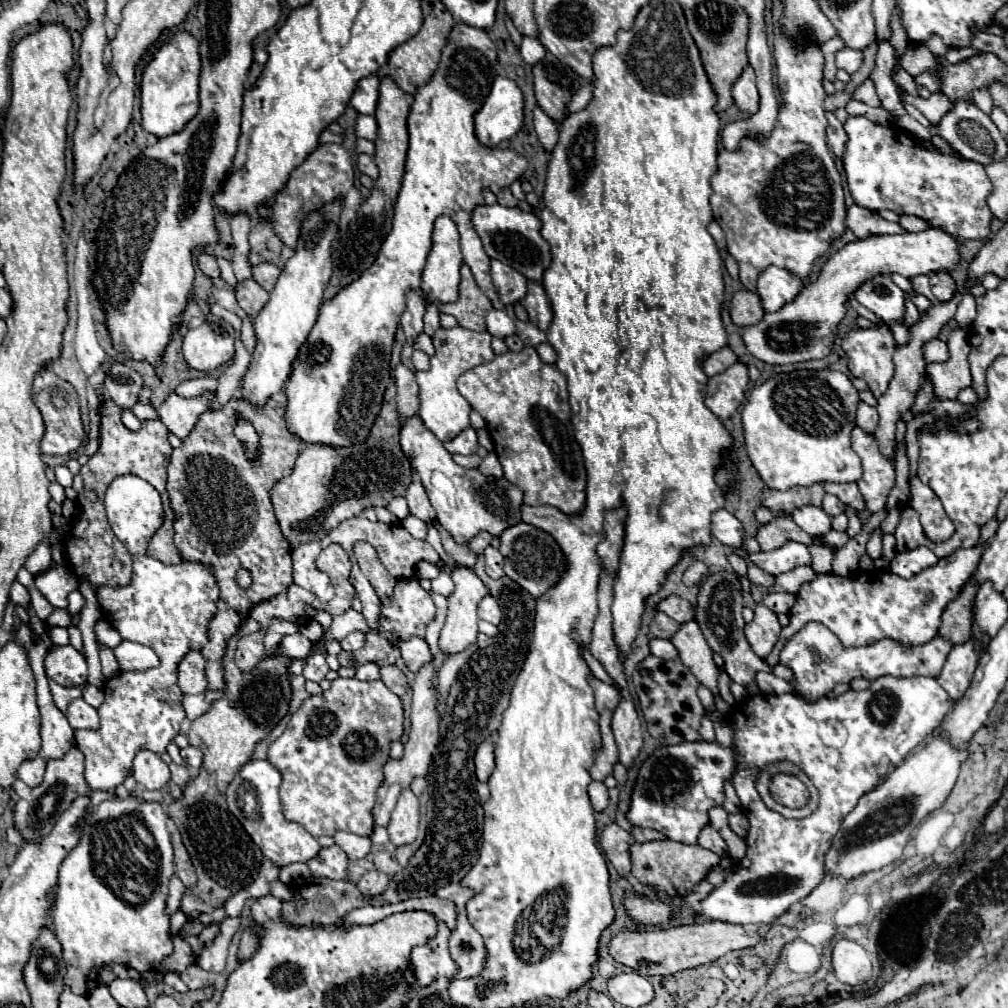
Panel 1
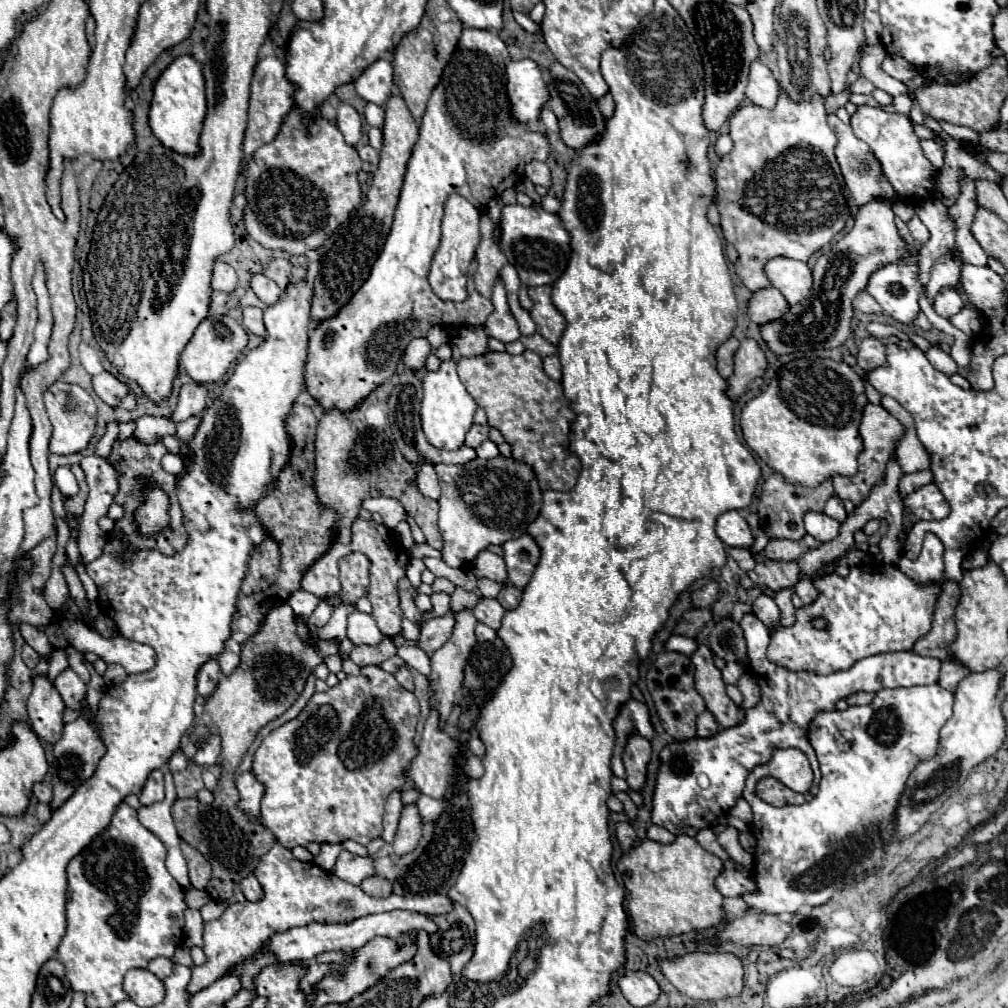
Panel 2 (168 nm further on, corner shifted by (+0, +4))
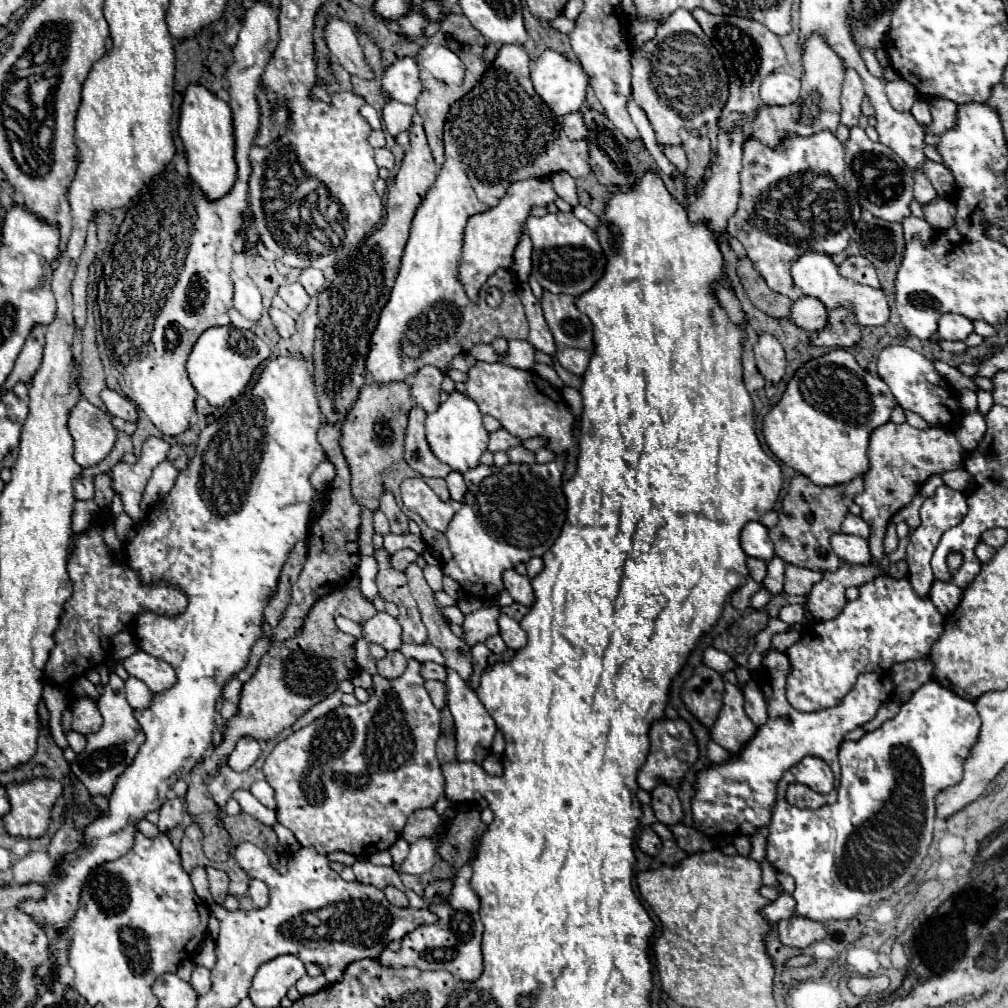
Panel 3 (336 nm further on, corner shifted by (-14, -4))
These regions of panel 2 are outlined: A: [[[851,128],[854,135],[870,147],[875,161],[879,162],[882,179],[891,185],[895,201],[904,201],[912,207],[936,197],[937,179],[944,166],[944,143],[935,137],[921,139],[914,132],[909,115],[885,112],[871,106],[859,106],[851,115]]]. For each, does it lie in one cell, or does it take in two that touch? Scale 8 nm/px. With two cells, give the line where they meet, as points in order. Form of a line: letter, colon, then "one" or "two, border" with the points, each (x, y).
A: two, border (921, 139), (919, 143), (923, 154), (938, 171)

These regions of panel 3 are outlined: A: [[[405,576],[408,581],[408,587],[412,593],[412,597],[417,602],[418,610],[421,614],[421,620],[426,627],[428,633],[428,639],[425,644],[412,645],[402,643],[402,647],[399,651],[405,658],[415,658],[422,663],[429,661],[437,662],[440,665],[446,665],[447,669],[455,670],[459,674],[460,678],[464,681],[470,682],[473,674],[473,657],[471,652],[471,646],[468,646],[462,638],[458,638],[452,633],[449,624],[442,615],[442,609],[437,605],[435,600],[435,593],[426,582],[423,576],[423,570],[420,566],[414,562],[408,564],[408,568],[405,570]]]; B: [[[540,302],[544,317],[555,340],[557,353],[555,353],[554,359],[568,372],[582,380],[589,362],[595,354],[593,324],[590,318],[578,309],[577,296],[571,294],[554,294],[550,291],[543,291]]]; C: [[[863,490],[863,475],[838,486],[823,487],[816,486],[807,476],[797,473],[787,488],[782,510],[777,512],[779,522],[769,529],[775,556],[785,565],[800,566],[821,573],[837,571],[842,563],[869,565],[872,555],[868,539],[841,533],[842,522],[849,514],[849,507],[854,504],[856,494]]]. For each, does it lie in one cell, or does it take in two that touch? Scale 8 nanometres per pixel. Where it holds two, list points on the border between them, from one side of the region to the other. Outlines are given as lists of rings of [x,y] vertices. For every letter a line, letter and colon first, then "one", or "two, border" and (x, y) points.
A: two, border (426, 641), (433, 644), (439, 650), (445, 664)
B: one
C: two, border (841, 533), (835, 533), (830, 538), (830, 544), (842, 562)

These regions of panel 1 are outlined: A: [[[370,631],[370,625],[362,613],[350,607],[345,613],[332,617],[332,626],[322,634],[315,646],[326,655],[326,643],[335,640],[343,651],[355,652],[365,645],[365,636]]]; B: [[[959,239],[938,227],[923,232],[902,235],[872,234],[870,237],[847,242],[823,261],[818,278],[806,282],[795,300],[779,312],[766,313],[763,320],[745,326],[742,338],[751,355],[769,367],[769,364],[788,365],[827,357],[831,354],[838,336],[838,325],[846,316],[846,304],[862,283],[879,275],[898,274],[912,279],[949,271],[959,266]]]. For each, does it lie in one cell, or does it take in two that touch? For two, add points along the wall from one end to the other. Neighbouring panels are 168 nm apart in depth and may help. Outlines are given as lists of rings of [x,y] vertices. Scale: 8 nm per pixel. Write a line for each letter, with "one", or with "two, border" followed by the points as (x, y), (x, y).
A: two, border (366, 633), (363, 630), (354, 630), (339, 643)
B: one

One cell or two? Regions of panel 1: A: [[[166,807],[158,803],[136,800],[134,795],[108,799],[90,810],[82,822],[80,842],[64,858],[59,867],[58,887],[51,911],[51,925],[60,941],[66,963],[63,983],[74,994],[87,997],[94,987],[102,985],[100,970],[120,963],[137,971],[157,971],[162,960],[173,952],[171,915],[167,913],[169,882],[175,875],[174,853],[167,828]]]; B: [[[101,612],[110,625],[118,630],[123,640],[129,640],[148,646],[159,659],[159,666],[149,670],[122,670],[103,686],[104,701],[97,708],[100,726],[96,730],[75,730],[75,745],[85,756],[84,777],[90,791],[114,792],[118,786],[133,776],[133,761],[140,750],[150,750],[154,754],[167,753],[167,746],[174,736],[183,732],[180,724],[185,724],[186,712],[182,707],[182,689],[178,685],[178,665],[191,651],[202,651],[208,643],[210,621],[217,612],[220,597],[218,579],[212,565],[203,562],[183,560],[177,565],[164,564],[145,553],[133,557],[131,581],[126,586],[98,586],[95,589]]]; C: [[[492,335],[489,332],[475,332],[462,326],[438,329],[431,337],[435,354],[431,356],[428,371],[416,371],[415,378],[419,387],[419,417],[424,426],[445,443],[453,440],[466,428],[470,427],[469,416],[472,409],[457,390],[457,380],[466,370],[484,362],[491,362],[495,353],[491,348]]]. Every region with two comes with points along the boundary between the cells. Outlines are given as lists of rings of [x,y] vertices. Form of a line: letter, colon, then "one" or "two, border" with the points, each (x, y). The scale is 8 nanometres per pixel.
A: one
B: one
C: one

